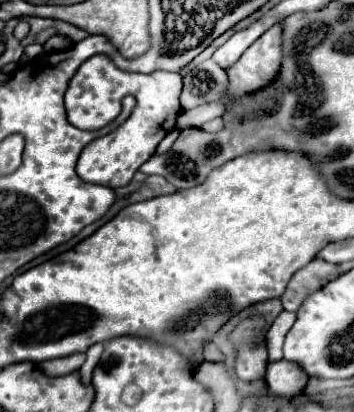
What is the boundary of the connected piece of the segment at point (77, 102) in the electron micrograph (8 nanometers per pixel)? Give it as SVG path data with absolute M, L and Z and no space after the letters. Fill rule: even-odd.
M105 54L85 60L75 72L75 76L71 78L69 90L65 94L67 118L73 126L81 130L103 128L105 124L113 122L119 116L119 104L127 95L137 98L137 106L117 130L89 142L83 148L77 160L77 174L85 182L93 182L93 184L101 184L109 188L127 186L133 174L139 170L139 166L151 158L161 138L165 138L165 134L175 128L175 120L181 112L181 106L179 106L181 86L183 86L183 80L177 72L157 70L151 74L131 74L131 72L119 70L113 64L113 60Z

